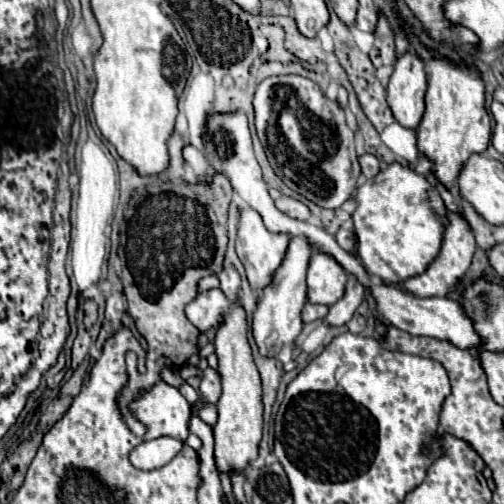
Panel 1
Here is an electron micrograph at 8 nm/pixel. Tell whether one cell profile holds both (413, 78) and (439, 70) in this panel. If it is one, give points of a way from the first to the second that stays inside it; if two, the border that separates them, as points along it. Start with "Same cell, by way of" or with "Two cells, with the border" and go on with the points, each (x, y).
Two cells, with the border (416, 131), (420, 122), (422, 122), (423, 113), (425, 112), (425, 95), (428, 85), (426, 63)

